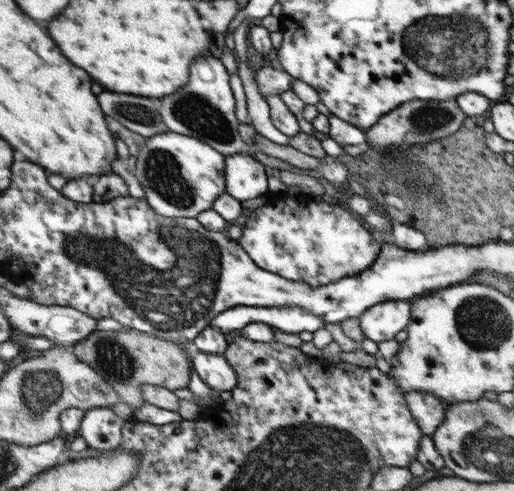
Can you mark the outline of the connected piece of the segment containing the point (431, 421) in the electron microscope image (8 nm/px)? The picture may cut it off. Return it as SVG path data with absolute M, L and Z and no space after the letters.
M408 392L406 394L408 410L419 425L422 436L431 436L434 429L444 418L443 411L448 404L428 392Z

